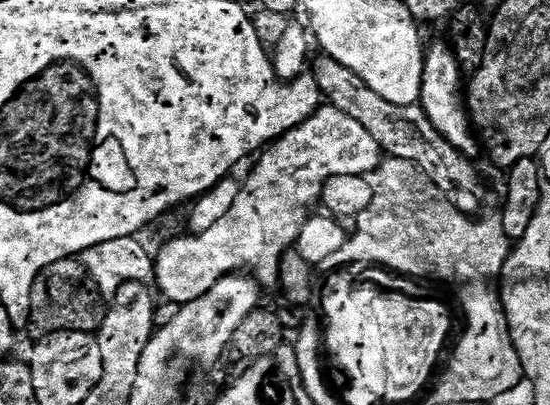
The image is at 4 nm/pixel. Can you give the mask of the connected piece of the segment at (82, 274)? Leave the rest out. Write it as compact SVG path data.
M74 257L56 261L51 267L45 267L36 277L36 285L32 285L32 309L30 310L29 330L39 331L39 336L59 335L61 331L88 331L96 333L102 328L102 322L108 310L108 303L98 291L96 281L90 276L85 265Z

